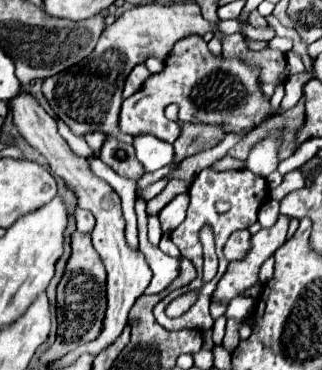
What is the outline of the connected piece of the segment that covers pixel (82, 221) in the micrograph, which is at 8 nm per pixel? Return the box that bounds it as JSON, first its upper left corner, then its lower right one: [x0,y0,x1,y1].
[76,207,94,233]

